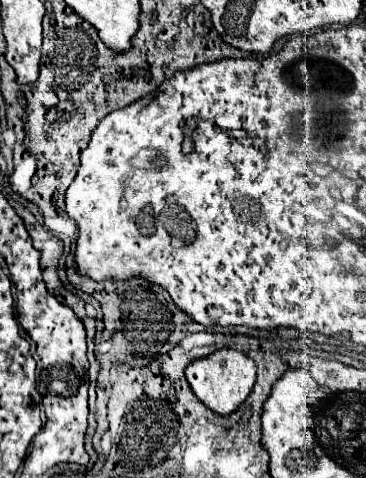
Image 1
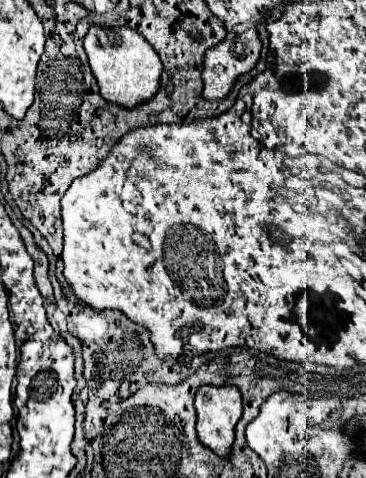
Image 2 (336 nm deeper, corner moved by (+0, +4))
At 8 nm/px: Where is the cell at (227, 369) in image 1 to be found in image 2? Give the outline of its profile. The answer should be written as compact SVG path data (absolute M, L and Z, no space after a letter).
M204 384L196 390L194 396L194 406L198 412L198 422L196 422L196 430L198 430L198 438L204 446L208 446L210 450L214 450L218 456L228 456L230 454L230 446L234 442L234 428L242 416L242 396L240 390L232 384L224 384L224 386L210 386Z

